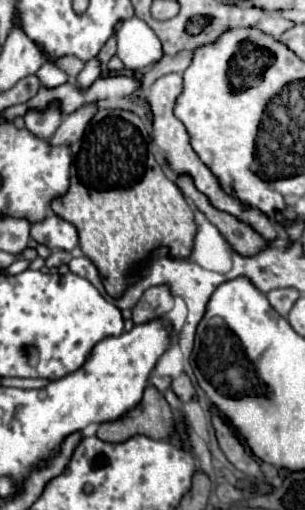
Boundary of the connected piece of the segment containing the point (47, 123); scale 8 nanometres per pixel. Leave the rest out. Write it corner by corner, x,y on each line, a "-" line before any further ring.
53,104
47,112
29,112
25,114
25,128
31,130
37,138
49,140
61,122
61,112
57,110
57,104

